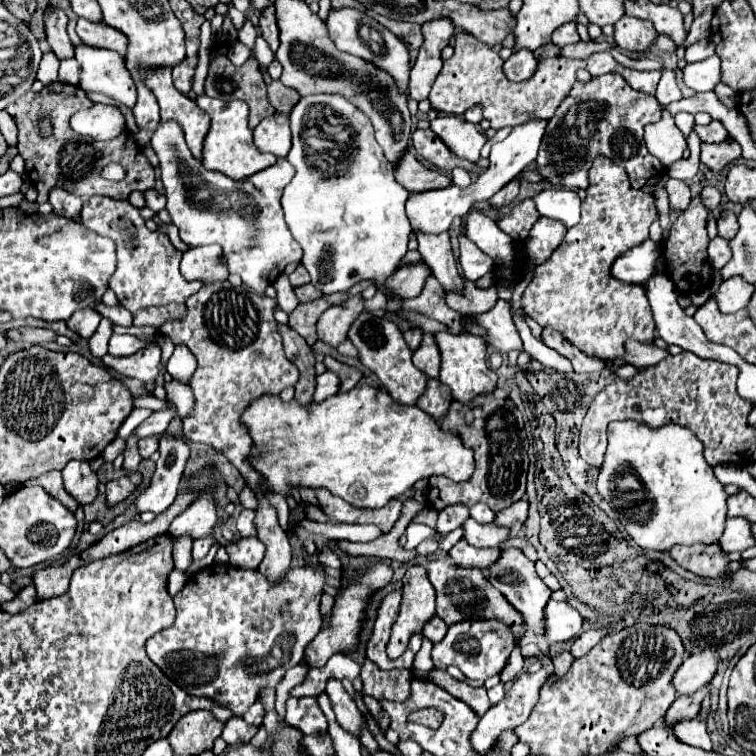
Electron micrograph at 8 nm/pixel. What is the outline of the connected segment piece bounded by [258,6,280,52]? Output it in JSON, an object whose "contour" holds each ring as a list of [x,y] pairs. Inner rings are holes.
{"contour":[[[272,6],[266,8],[266,10],[262,10],[258,26],[260,26],[260,34],[262,34],[262,38],[270,44],[272,52],[276,52],[280,42],[278,42],[278,24],[276,24],[276,16],[274,16],[274,8],[272,8]]]}

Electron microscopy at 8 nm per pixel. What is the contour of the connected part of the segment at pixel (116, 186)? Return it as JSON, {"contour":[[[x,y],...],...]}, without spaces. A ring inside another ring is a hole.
{"contour":[[[54,82],[44,86],[40,92],[28,90],[6,108],[6,112],[18,124],[18,152],[26,160],[26,174],[30,176],[32,184],[38,190],[38,198],[36,198],[38,204],[44,204],[48,200],[52,188],[62,188],[66,192],[80,196],[82,200],[88,200],[90,196],[96,194],[124,200],[134,190],[146,192],[146,188],[154,188],[154,180],[156,180],[154,166],[144,156],[134,134],[128,132],[124,138],[118,136],[120,140],[116,138],[110,142],[96,142],[92,138],[76,134],[70,128],[70,116],[90,106],[94,106],[94,102],[86,96],[86,92],[82,92],[82,88],[64,82]],[[44,118],[50,118],[52,124],[50,136],[40,134],[40,120]],[[110,162],[118,162],[128,170],[128,176],[122,182],[108,182],[102,178],[102,168]]]}

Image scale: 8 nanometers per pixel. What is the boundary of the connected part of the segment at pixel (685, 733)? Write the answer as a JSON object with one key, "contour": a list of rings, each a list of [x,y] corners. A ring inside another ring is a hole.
{"contour":[[[698,718],[680,720],[680,722],[672,724],[670,730],[672,730],[674,736],[676,736],[678,740],[682,740],[684,744],[690,744],[690,746],[696,746],[696,748],[702,748],[702,750],[708,750],[708,752],[714,750],[704,720],[698,720]]]}

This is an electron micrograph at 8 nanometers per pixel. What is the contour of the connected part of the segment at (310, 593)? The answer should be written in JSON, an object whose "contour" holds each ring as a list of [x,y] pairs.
{"contour":[[[212,564],[202,568],[174,596],[176,622],[146,642],[148,658],[182,690],[194,696],[214,698],[226,704],[234,716],[242,716],[264,688],[274,688],[284,672],[302,662],[306,644],[318,634],[320,598],[326,574],[322,568],[290,568],[278,584],[270,584],[258,570],[234,568],[232,564]]]}

